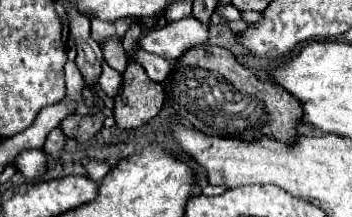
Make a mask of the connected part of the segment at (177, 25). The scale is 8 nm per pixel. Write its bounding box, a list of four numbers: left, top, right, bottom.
[139,16,209,60]

